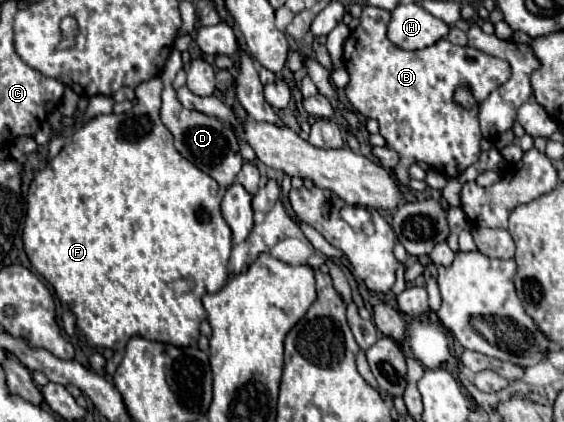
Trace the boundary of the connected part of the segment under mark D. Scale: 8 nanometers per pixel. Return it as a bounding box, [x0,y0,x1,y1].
[161,47,243,187]

